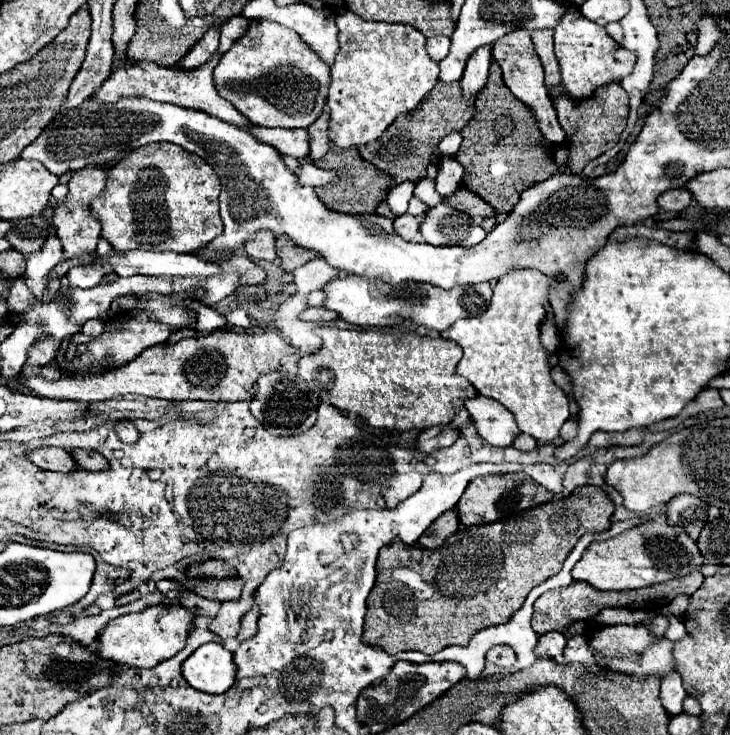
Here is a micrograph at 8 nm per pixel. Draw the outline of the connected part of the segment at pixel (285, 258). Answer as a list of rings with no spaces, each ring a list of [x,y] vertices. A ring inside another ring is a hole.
[[[278,236],[276,252],[278,252],[278,258],[282,260],[282,268],[286,272],[294,272],[298,266],[302,266],[302,264],[306,264],[306,262],[320,256],[316,250],[302,248],[302,246],[290,242],[286,236]]]

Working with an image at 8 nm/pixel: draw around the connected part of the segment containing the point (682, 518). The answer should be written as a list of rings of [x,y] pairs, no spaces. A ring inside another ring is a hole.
[[[680,494],[666,504],[668,524],[680,526],[692,540],[698,540],[700,530],[708,522],[708,506],[696,496]]]

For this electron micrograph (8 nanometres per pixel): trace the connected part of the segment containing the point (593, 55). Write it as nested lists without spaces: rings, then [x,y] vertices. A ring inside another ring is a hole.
[[[570,8],[554,28],[554,52],[560,62],[562,92],[572,100],[592,98],[598,88],[612,82],[622,82],[626,76],[630,76],[636,64],[634,52],[622,48],[612,36],[608,36],[604,26],[590,22],[576,8]]]

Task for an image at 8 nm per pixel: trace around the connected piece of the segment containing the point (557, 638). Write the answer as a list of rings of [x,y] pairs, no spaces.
[[[548,632],[540,636],[540,642],[536,646],[536,654],[540,658],[560,658],[566,646],[566,638],[560,632]]]

